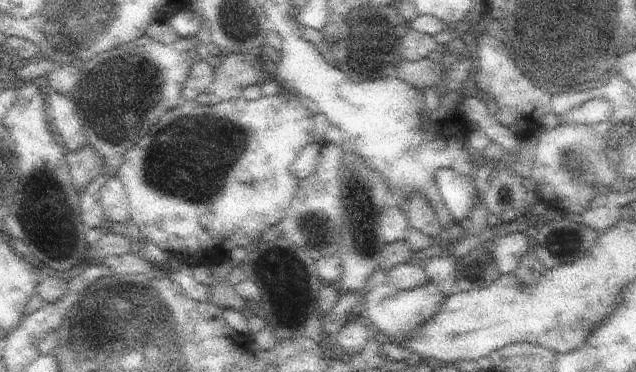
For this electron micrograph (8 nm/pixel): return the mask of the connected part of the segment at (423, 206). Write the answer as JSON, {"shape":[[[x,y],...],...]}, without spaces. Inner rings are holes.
{"shape":[[[412,194],[410,200],[404,204],[404,210],[408,214],[408,224],[412,230],[418,230],[434,240],[440,236],[440,232],[442,232],[440,220],[424,196]]]}

